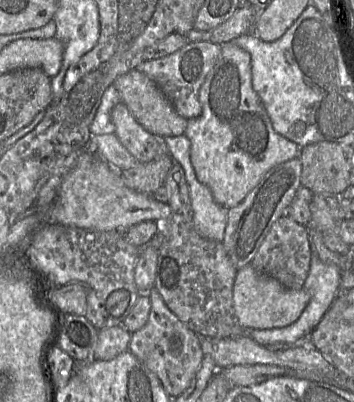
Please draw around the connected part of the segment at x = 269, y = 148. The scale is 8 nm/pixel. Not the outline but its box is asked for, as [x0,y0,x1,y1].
[185,42,302,209]

